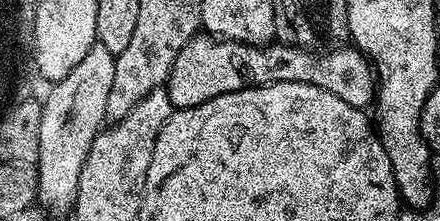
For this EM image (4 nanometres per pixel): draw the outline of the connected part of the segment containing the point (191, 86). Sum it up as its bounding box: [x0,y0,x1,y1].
[166,35,377,110]

